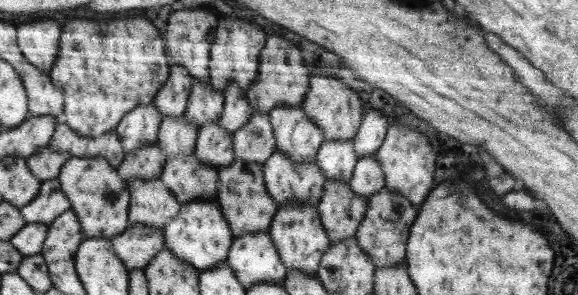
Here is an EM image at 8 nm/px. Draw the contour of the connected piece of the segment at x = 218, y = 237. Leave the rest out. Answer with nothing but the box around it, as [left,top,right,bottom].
[163,198,235,270]

